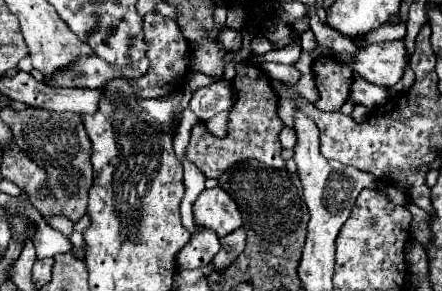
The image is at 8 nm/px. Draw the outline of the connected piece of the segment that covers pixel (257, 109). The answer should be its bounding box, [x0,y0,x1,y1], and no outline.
[186,63,286,177]

